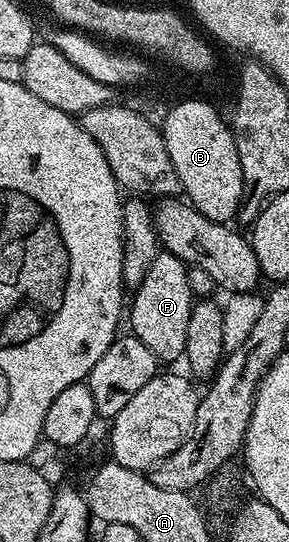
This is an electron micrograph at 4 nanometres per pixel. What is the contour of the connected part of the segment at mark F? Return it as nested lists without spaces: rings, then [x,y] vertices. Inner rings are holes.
[[[161,250],[154,258],[150,271],[146,278],[142,278],[142,286],[134,289],[133,298],[130,300],[130,312],[132,308],[131,335],[137,336],[149,350],[156,355],[157,361],[180,360],[186,350],[186,330],[190,323],[190,310],[194,303],[194,297],[188,281],[189,265],[184,264],[174,254]]]

